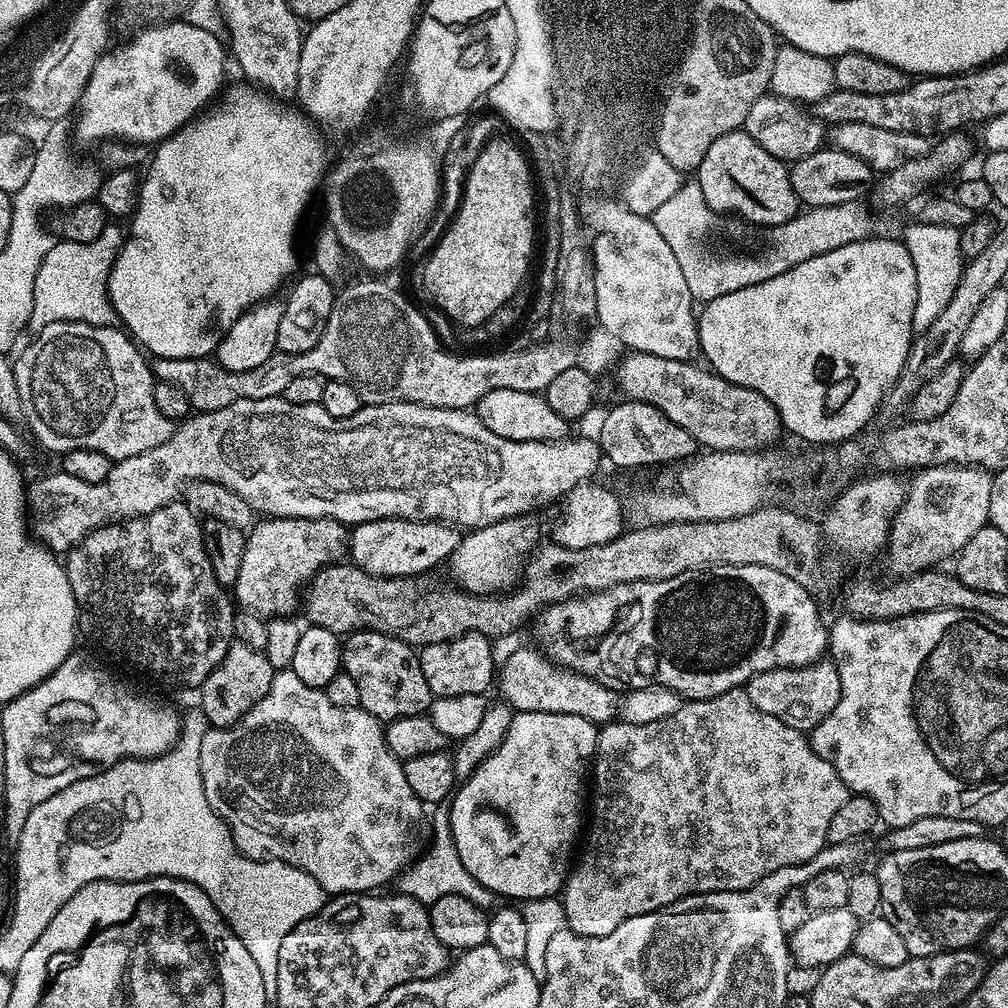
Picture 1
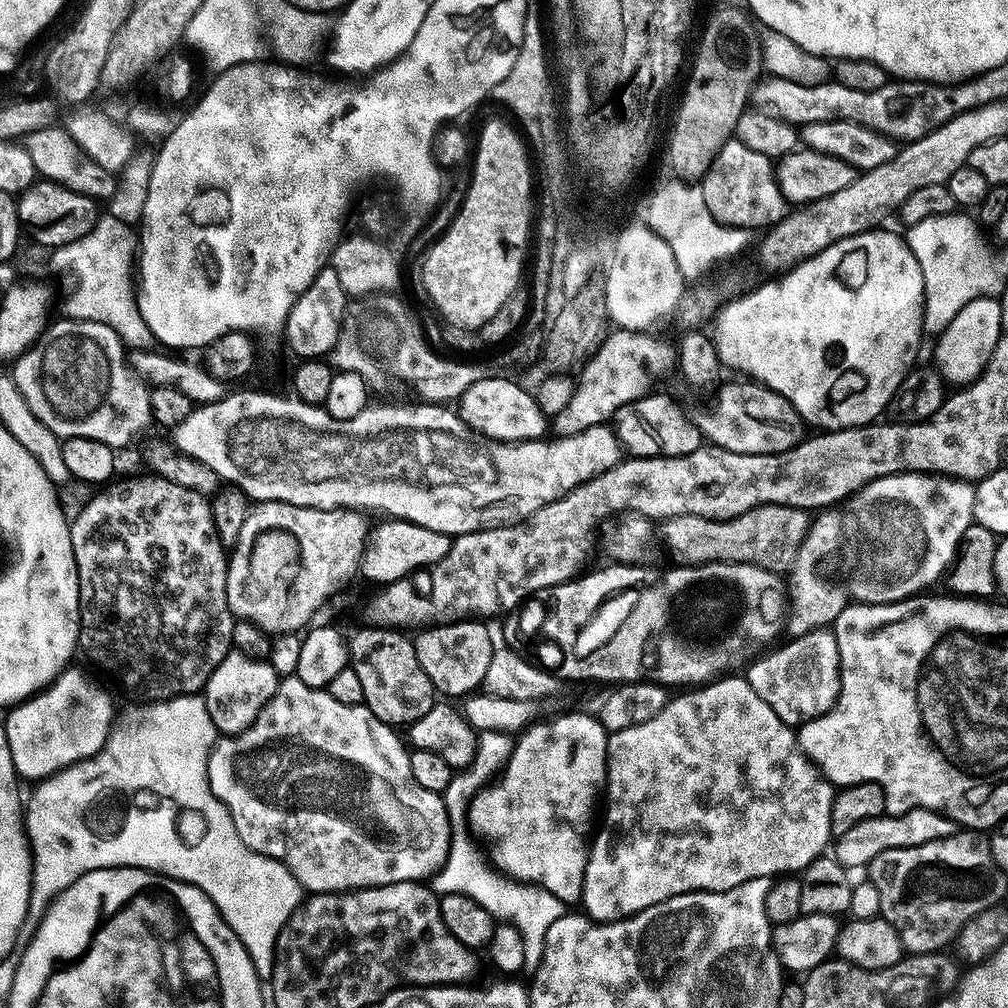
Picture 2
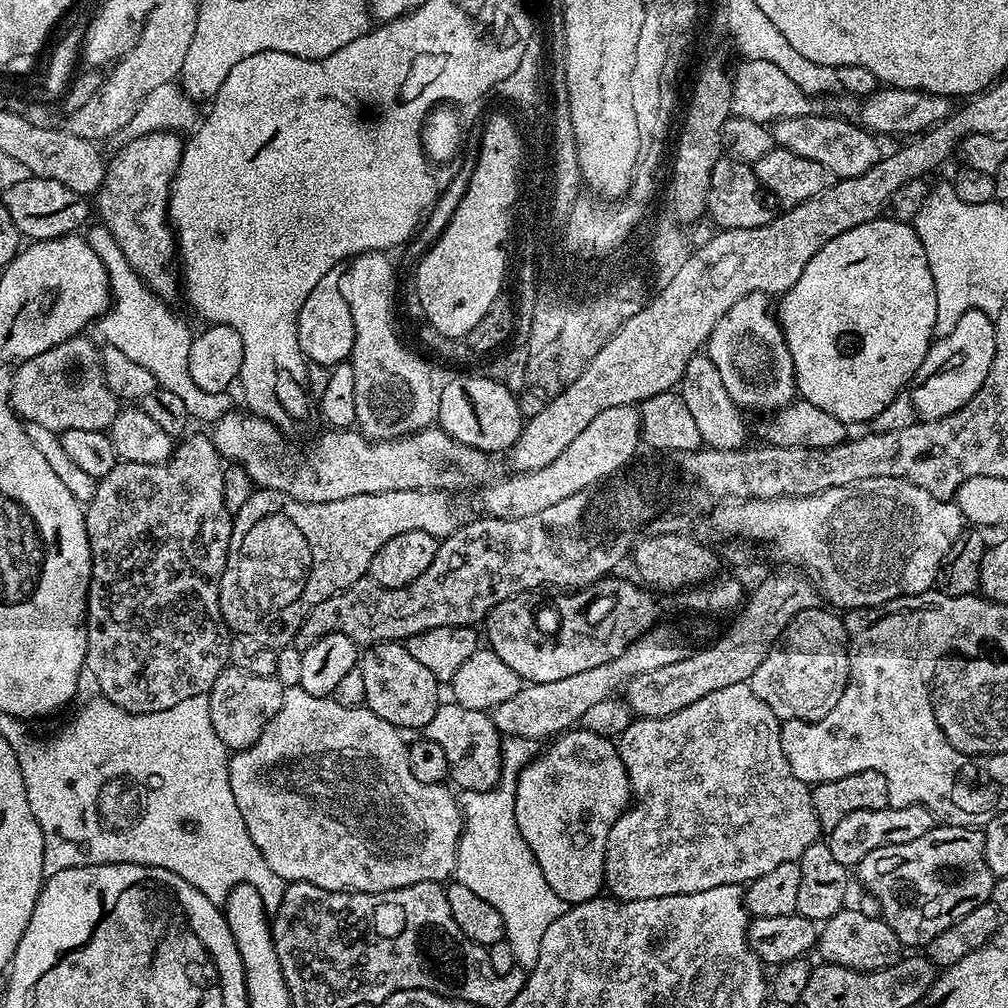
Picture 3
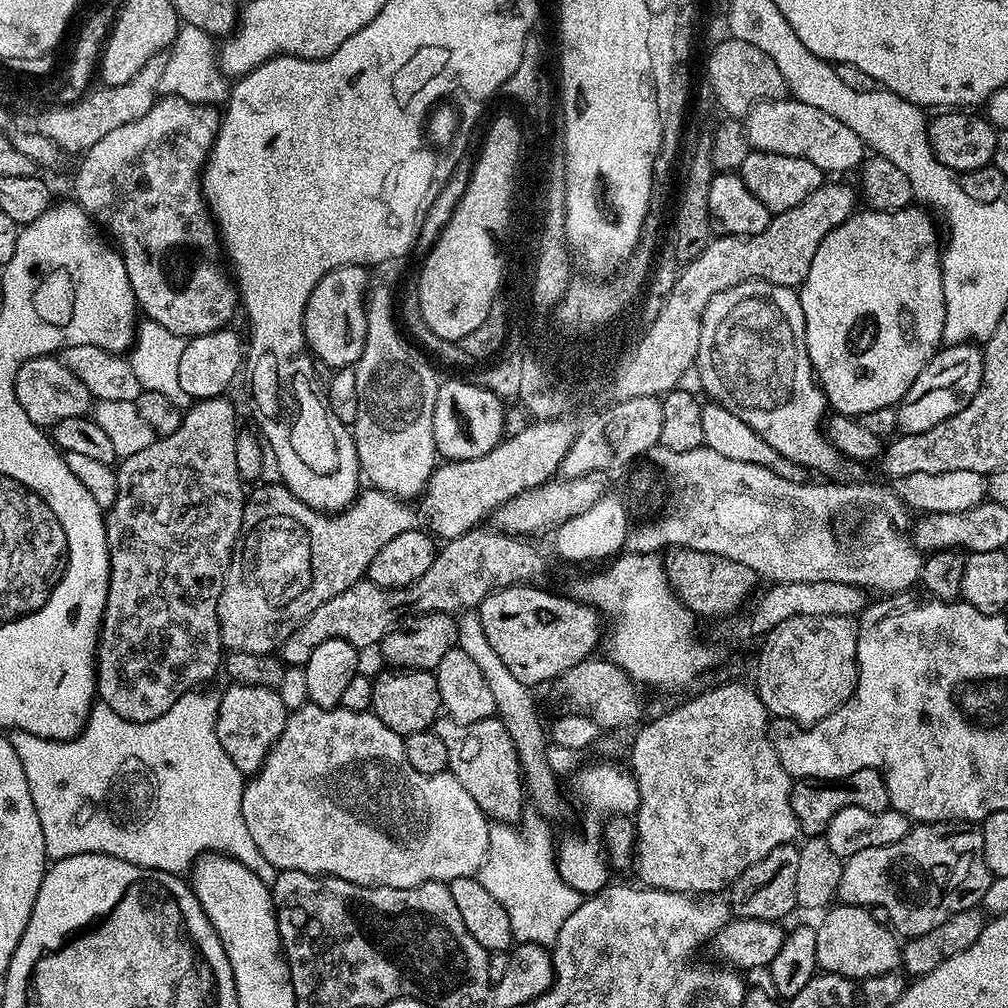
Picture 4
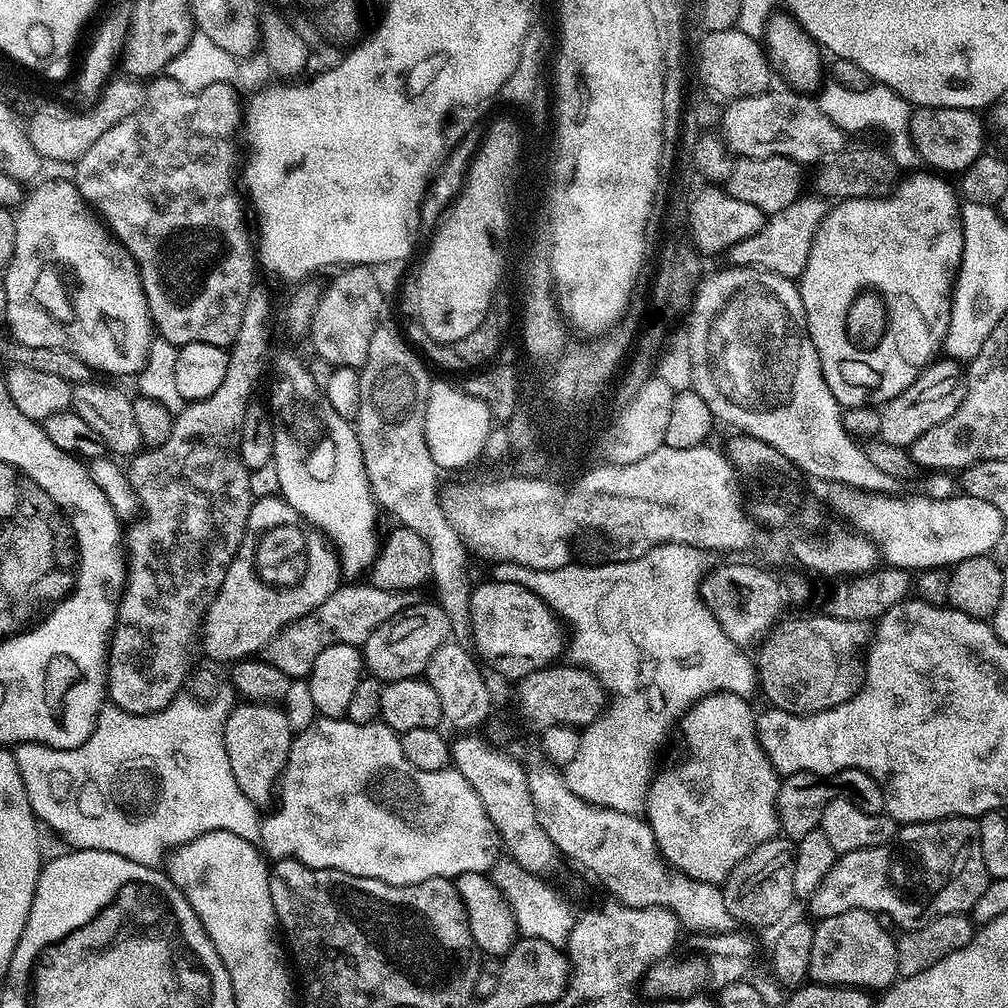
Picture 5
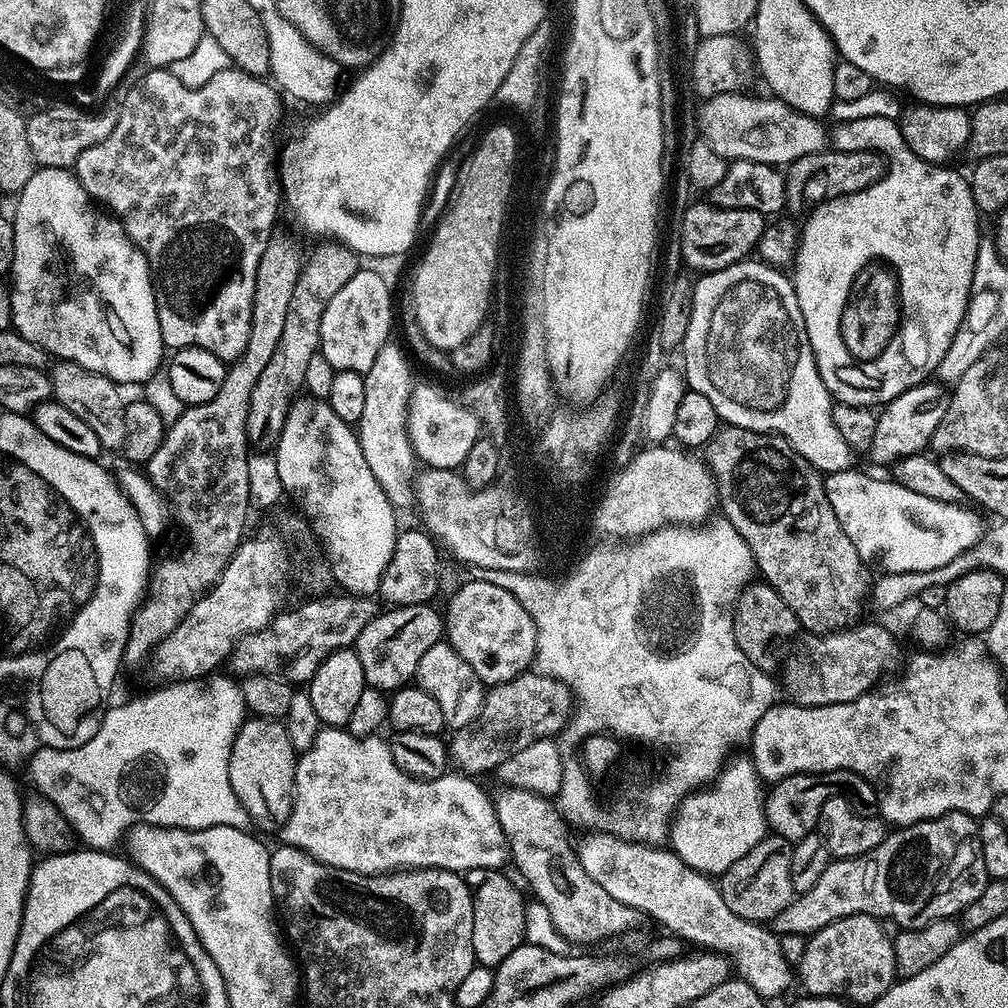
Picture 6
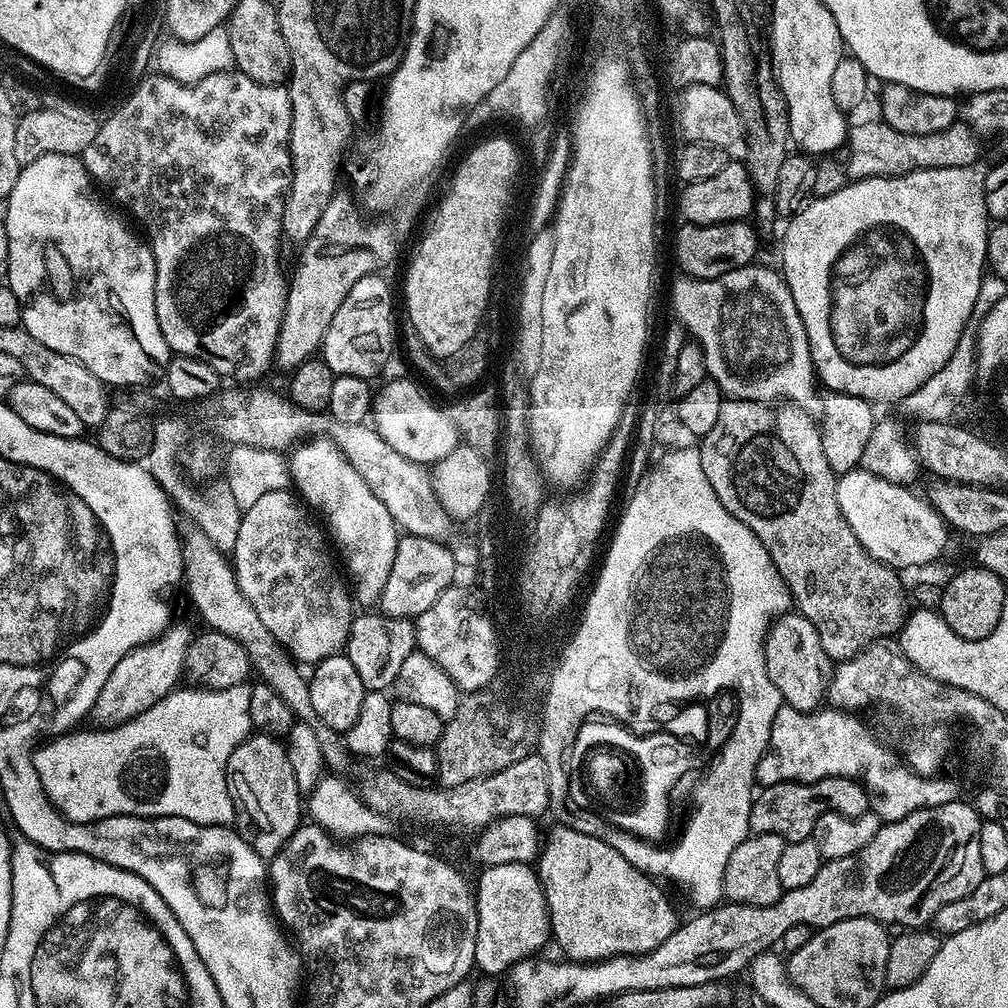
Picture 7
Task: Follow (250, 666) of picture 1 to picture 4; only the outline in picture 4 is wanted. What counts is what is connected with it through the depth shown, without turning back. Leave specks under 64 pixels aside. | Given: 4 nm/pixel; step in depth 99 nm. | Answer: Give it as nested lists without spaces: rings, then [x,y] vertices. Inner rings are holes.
[[[229,683],[227,687],[228,689],[220,692],[216,719],[218,742],[222,742],[222,750],[226,750],[230,762],[234,762],[238,771],[242,774],[255,774],[264,765],[268,751],[282,734],[290,709],[282,702],[277,689],[233,683]]]

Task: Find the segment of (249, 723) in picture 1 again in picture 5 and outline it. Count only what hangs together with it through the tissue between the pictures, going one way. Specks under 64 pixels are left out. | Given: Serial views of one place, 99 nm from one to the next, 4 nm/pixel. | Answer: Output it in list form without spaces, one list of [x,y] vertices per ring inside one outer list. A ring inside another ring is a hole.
[[[325,716],[316,719],[310,726],[306,726],[306,730],[295,733],[288,751],[288,761],[284,767],[284,775],[280,777],[278,803],[275,808],[276,813],[273,816],[265,815],[260,822],[260,844],[263,851],[273,861],[297,860],[311,868],[342,870],[351,876],[374,878],[399,888],[405,888],[407,884],[426,882],[430,878],[438,878],[439,876],[455,878],[471,872],[487,873],[502,856],[500,835],[496,833],[494,822],[490,822],[490,818],[482,806],[482,798],[478,798],[478,794],[470,786],[470,782],[466,782],[466,778],[462,778],[462,774],[452,766],[442,770],[418,770],[418,766],[414,766],[402,754],[399,735],[385,726],[383,722],[355,724],[346,718],[335,720]]]

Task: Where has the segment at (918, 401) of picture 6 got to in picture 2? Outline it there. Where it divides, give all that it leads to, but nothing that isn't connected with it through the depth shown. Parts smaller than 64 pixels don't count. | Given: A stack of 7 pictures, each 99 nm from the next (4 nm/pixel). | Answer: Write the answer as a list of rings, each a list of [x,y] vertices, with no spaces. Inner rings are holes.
[[[983,296],[974,302],[966,302],[966,306],[962,306],[962,310],[958,310],[958,314],[954,318],[954,322],[950,322],[950,326],[946,326],[946,330],[941,332],[936,344],[936,368],[939,379],[941,381],[956,384],[952,386],[967,386],[984,371],[984,367],[990,362],[990,358],[994,354],[994,346],[1000,337],[1000,323],[1002,322],[1002,310],[1000,309],[999,299]]]

